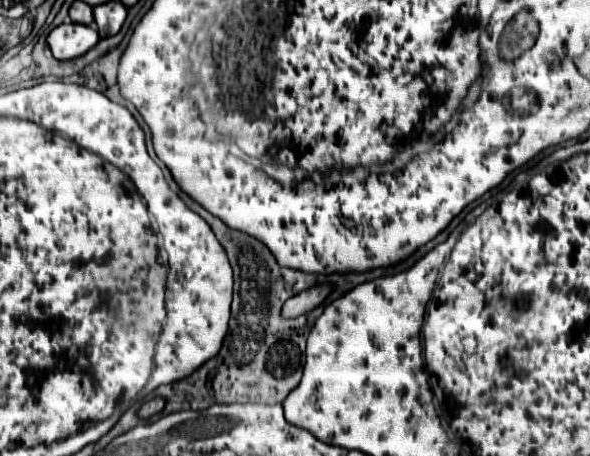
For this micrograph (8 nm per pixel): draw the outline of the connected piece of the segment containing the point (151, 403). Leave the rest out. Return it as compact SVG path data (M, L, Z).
M155 396L155 398L147 400L147 402L141 406L139 416L141 416L141 418L149 418L151 414L159 414L159 412L163 410L163 406L165 406L165 398L163 398L163 396Z

